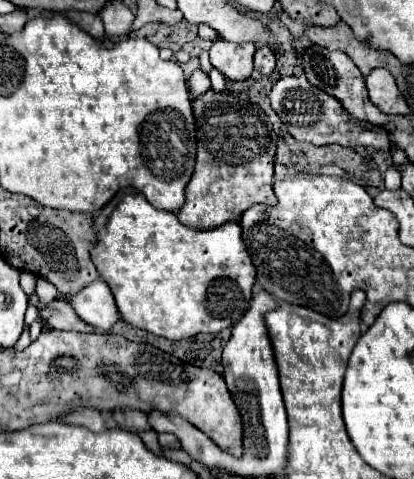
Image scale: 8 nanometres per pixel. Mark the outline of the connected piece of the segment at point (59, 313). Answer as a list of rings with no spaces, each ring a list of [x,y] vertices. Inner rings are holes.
[[[53,299],[45,309],[41,309],[41,321],[49,323],[53,329],[65,329],[65,331],[99,331],[91,325],[79,321],[75,317],[75,311],[61,299]]]

